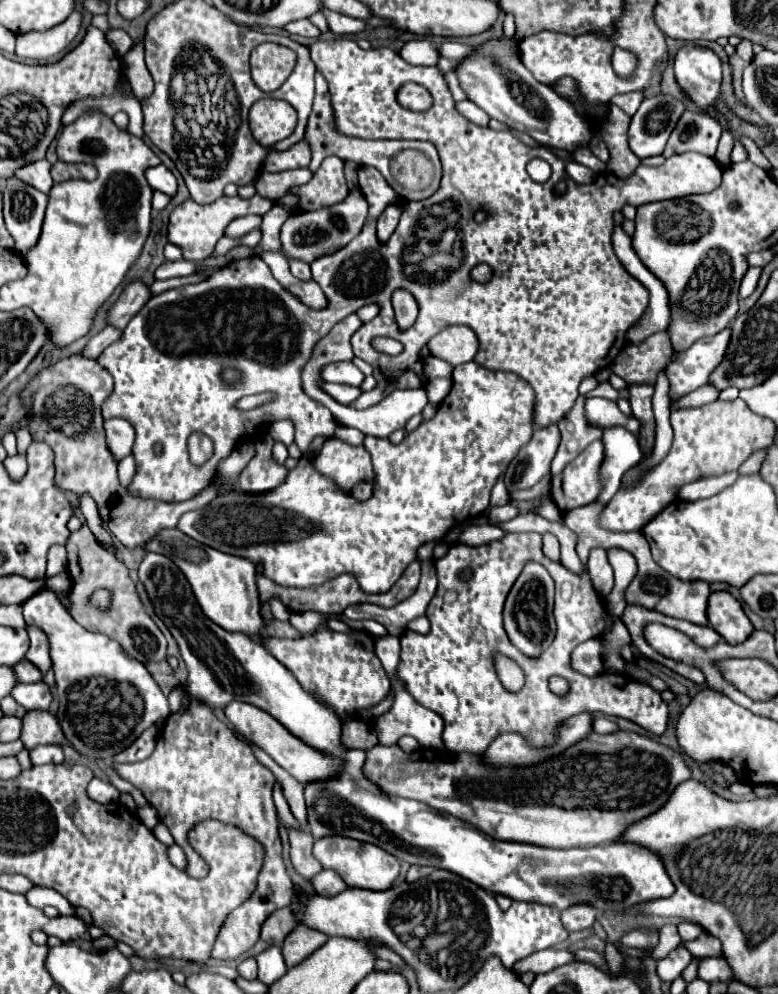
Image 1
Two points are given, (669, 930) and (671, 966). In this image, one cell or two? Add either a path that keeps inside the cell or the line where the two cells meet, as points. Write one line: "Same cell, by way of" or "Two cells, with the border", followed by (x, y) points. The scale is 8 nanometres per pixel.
Two cells, with the border (657, 961), (666, 958), (675, 948), (677, 948), (677, 946), (683, 944)

